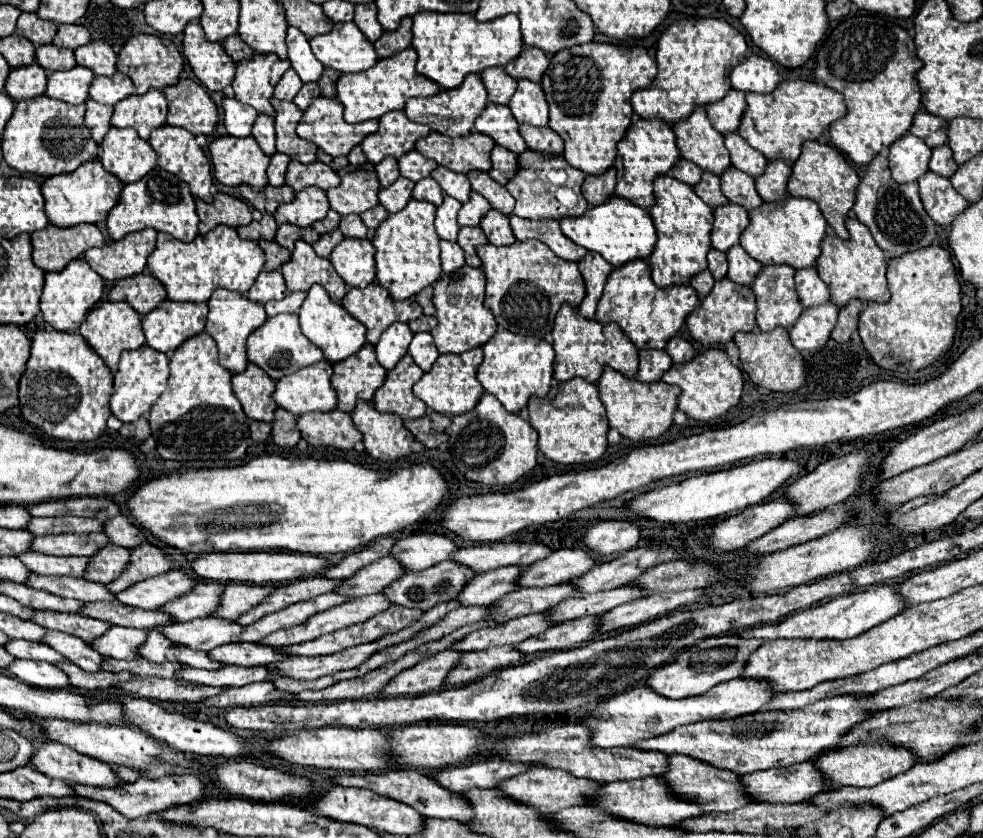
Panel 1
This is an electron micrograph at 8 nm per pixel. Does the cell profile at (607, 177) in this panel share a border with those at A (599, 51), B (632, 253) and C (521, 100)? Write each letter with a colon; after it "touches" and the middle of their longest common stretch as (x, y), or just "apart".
A: touches (599, 173)
B: touches (602, 202)
C: apart

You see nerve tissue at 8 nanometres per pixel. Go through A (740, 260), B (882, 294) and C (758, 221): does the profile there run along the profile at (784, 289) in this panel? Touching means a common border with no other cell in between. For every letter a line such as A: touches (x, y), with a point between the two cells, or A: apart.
A: touches (755, 275)
B: apart
C: touches (780, 263)

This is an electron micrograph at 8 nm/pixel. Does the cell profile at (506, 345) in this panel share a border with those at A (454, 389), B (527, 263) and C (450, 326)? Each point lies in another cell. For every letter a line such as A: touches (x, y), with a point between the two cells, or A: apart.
A: touches (477, 369)
B: touches (524, 334)
C: touches (491, 337)

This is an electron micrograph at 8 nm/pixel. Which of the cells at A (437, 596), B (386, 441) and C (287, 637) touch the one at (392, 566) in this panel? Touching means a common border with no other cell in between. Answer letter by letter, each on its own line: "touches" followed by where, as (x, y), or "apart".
A: touches (393, 581)
B: apart
C: touches (366, 594)

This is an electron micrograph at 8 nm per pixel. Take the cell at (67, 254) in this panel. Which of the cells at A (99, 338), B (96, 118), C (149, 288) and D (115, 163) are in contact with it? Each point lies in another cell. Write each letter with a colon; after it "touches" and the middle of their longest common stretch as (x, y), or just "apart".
A: apart
B: apart
C: apart
D: apart

